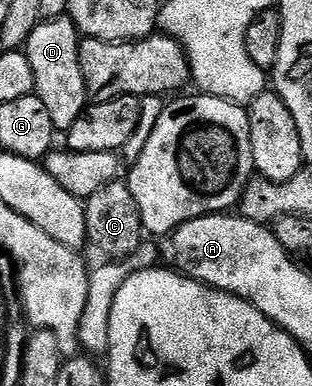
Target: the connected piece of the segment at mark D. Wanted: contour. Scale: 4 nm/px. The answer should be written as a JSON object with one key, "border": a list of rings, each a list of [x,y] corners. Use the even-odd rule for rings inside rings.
{"border":[[[65,16],[52,21],[40,21],[33,35],[29,35],[25,46],[29,64],[33,67],[34,96],[39,97],[41,103],[45,103],[45,108],[49,111],[49,119],[53,119],[53,127],[56,131],[65,131],[73,127],[73,123],[81,119],[89,104],[85,75],[81,75],[80,40],[79,28],[70,17]]]}

